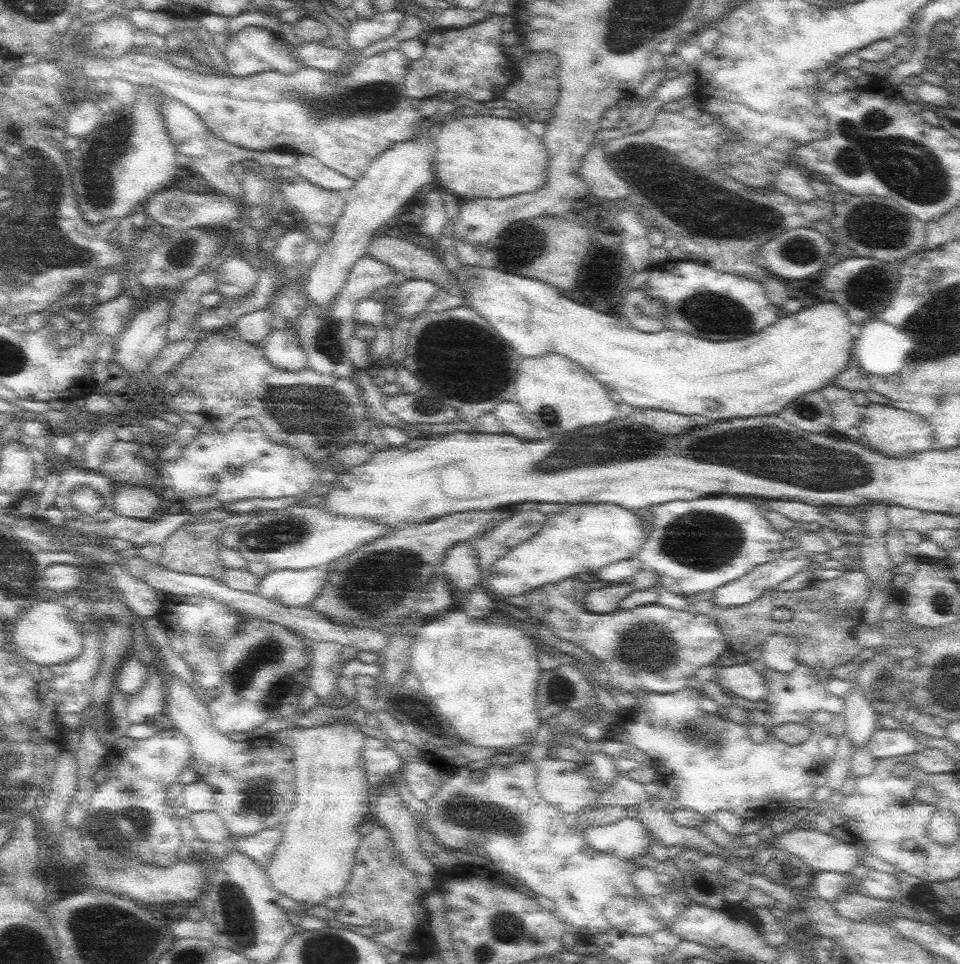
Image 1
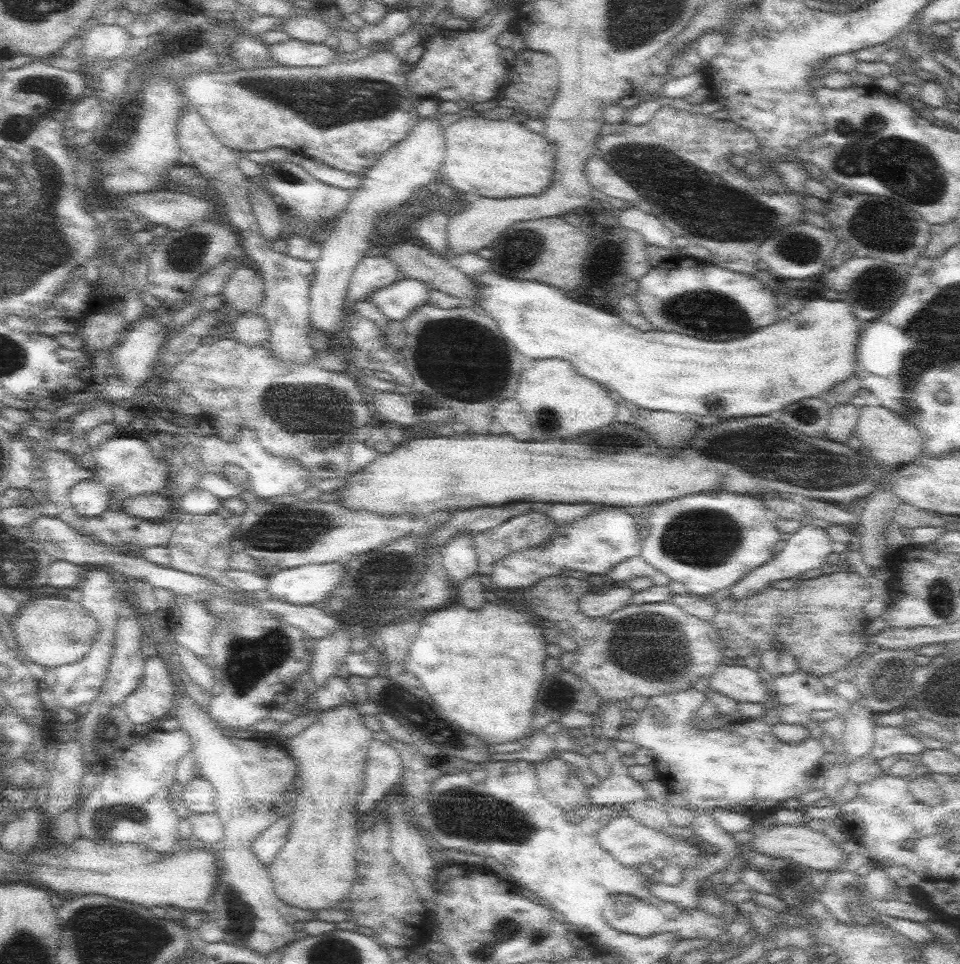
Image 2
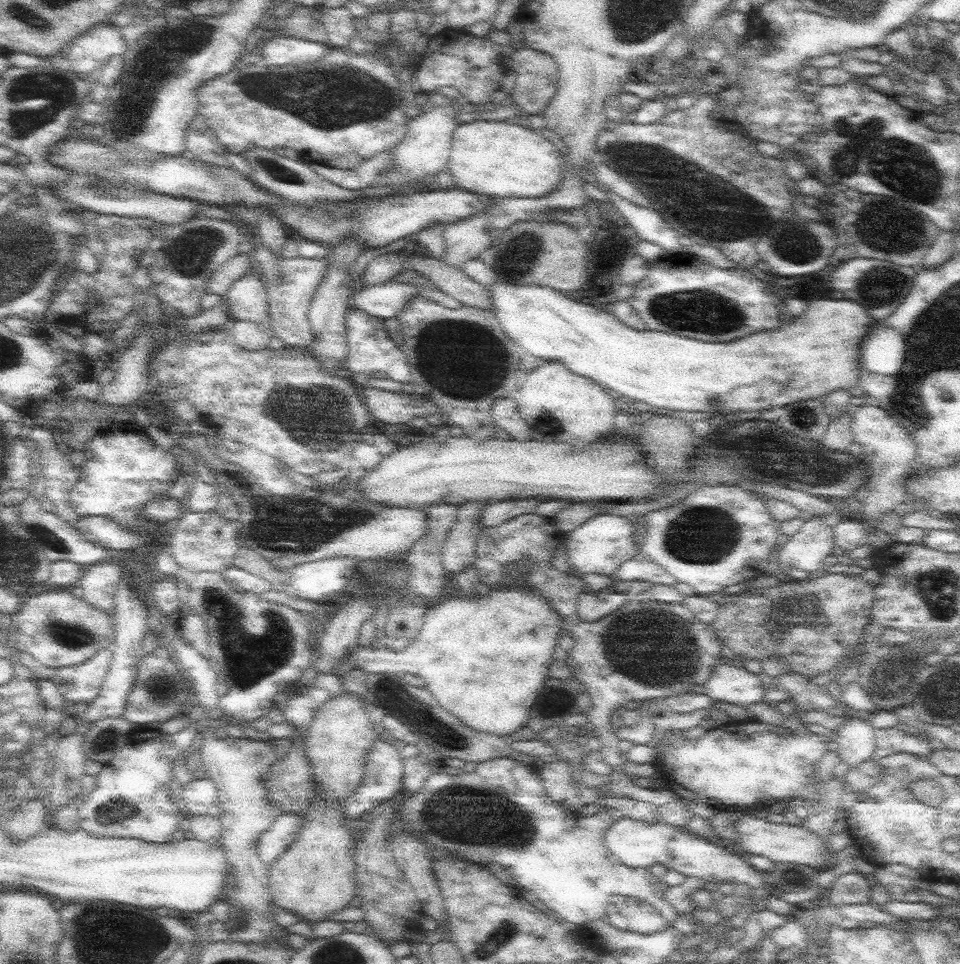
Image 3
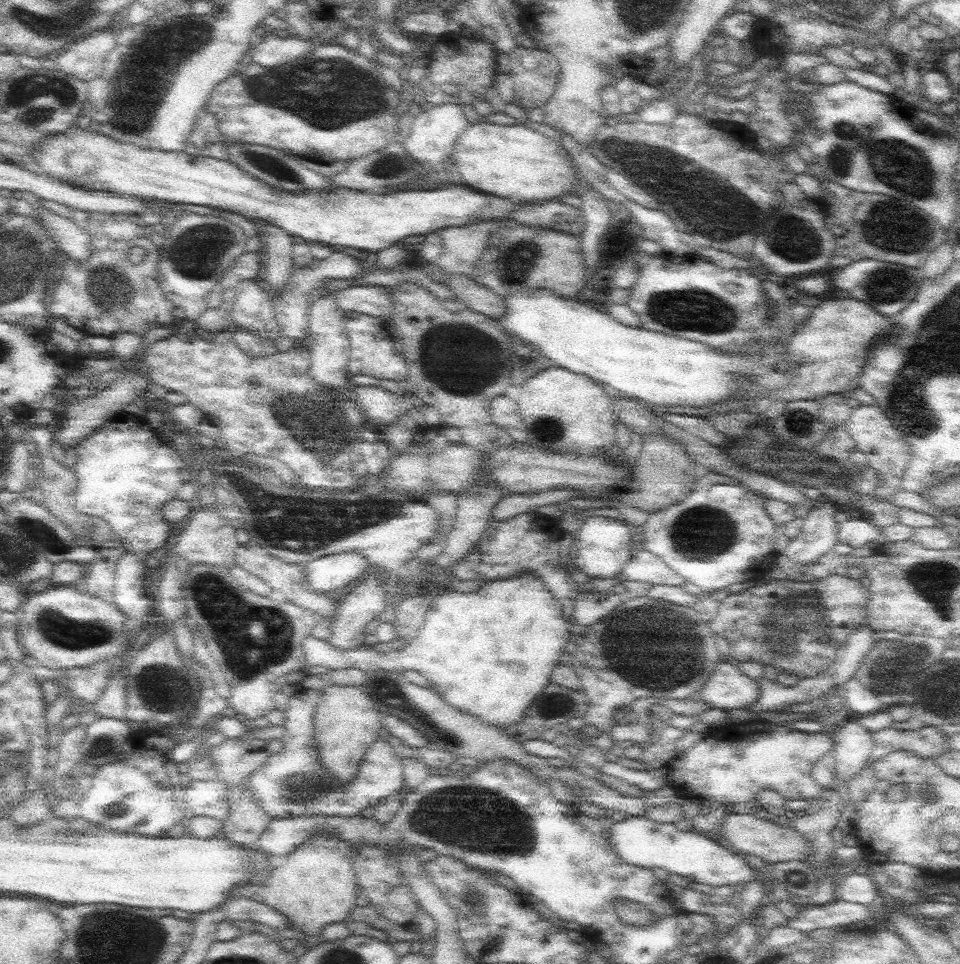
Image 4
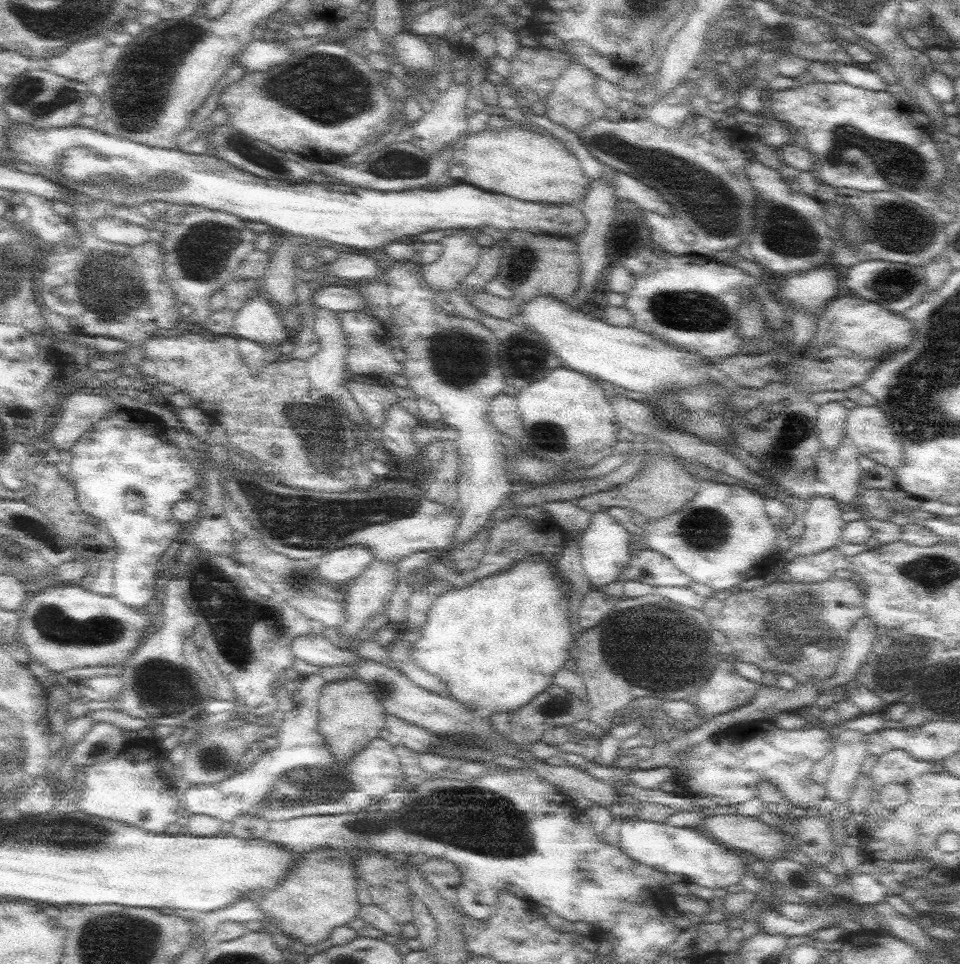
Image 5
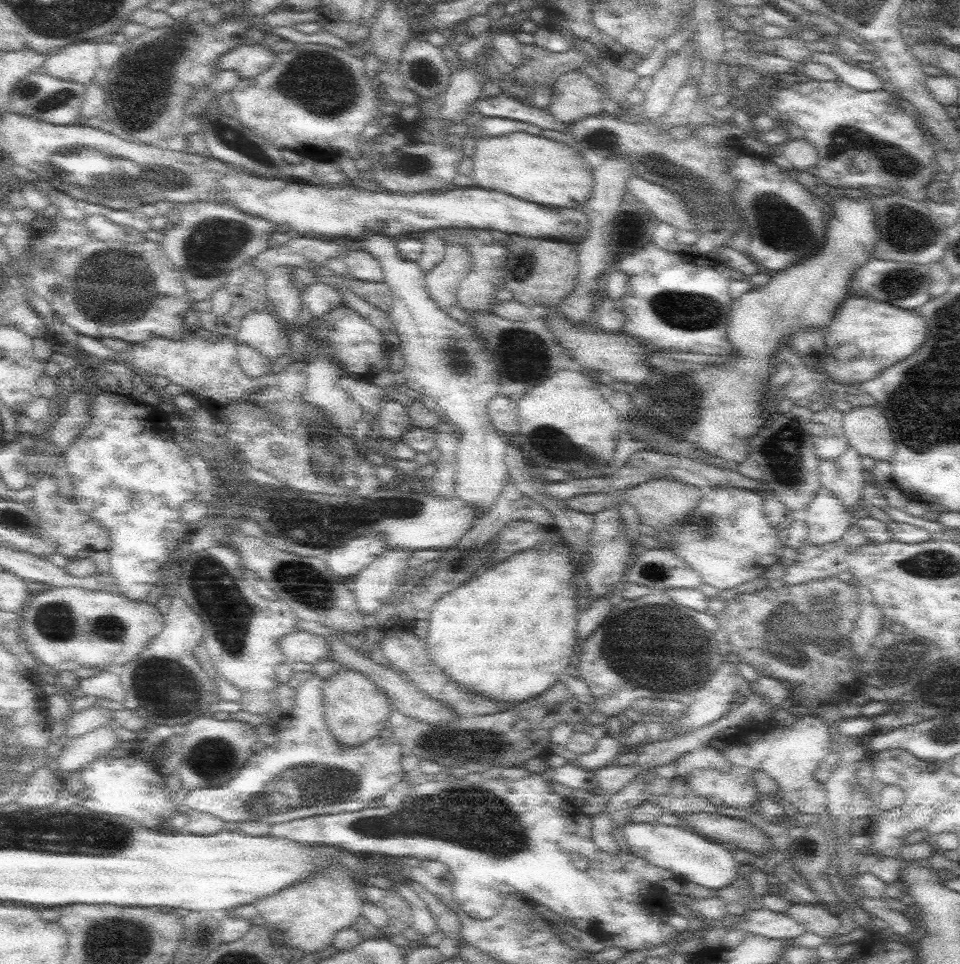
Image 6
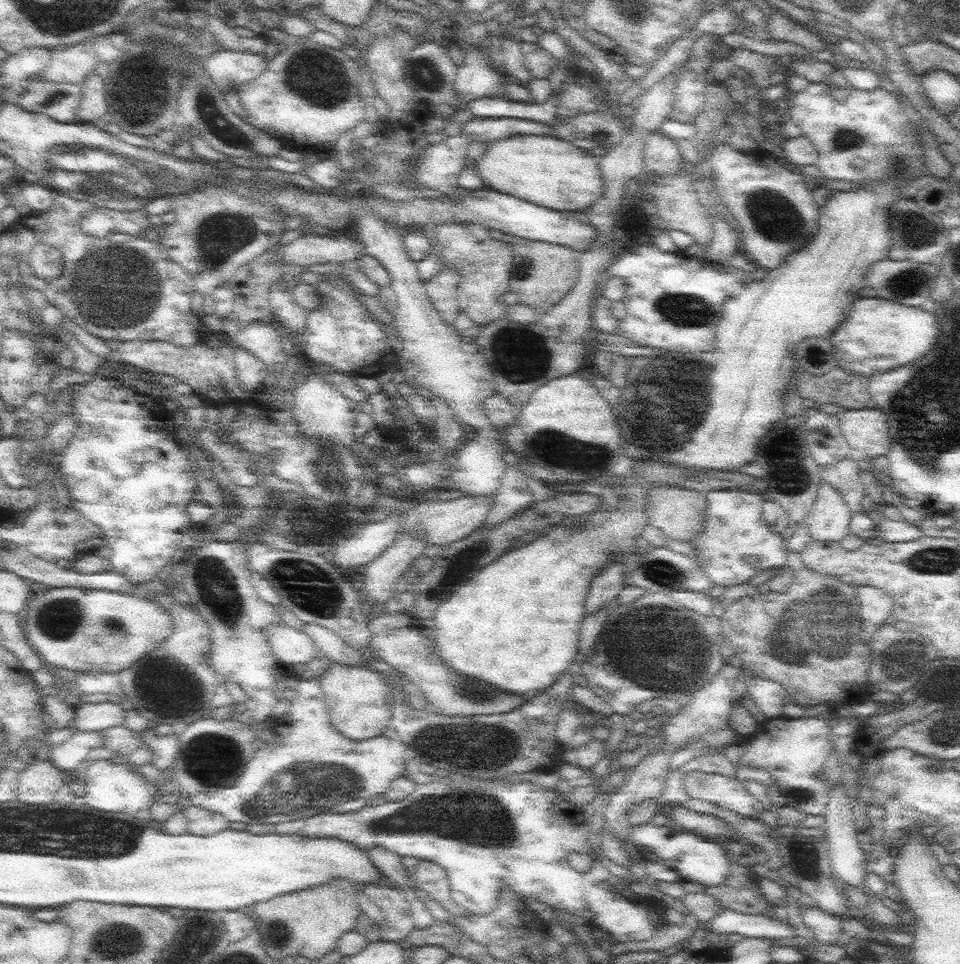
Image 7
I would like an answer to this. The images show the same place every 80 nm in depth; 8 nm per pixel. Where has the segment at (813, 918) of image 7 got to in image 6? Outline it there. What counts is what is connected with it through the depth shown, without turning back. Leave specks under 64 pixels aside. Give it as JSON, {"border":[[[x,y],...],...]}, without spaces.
{"border":[[[796,901],[786,914],[798,924],[804,925],[808,933],[828,939],[836,935],[843,921],[841,916],[832,914],[825,906],[806,905]]]}

